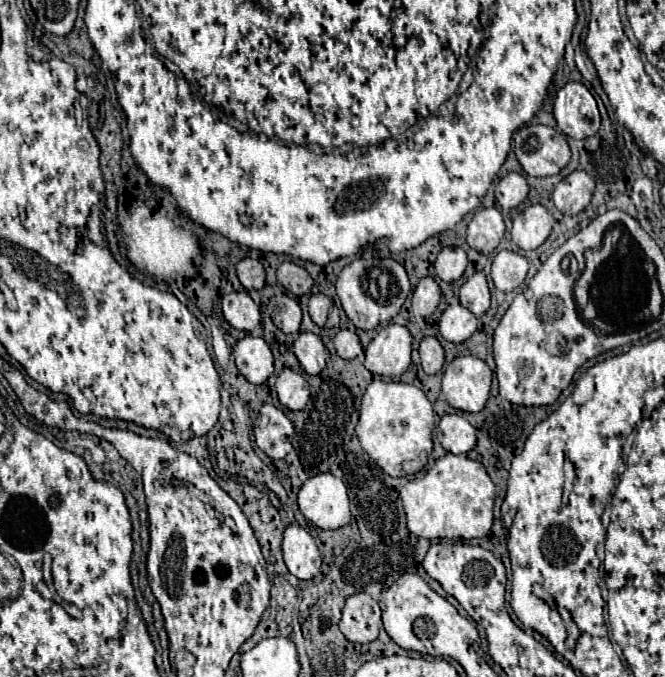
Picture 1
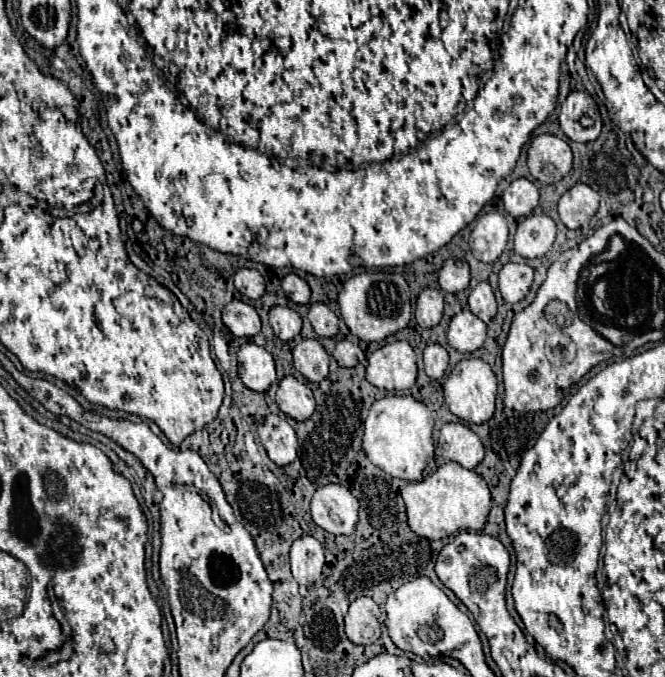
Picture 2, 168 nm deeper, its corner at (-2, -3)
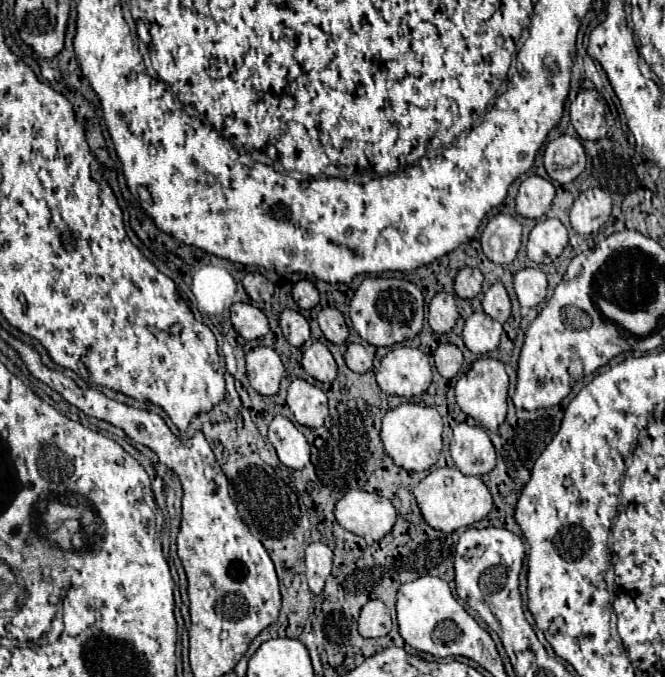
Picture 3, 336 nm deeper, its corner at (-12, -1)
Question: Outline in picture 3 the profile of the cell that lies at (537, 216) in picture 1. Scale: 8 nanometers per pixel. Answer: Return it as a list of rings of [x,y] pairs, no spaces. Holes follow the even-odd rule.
[[[544,219],[536,223],[528,237],[528,257],[534,263],[550,265],[566,247],[568,231],[560,219]]]

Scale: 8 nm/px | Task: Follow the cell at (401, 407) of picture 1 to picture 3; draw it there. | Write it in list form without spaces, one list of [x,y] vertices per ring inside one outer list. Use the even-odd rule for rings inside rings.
[[[402,403],[384,415],[380,439],[394,465],[404,471],[428,471],[438,461],[442,451],[442,417],[434,407]]]

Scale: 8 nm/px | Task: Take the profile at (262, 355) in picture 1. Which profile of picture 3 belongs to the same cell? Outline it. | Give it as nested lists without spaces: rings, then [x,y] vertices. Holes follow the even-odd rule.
[[[256,347],[246,355],[246,371],[250,385],[260,395],[276,395],[286,369],[278,353],[270,347]]]

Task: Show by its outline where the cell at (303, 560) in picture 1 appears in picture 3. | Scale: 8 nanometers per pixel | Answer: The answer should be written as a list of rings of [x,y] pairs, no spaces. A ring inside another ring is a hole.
[[[316,541],[306,547],[306,579],[312,593],[322,593],[324,581],[330,575],[332,551],[328,545]]]

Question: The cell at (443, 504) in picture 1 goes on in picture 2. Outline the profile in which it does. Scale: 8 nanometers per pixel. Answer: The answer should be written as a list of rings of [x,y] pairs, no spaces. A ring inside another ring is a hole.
[[[444,463],[436,473],[418,483],[408,483],[402,489],[406,503],[408,525],[414,533],[426,539],[446,539],[460,529],[482,529],[490,513],[490,489],[486,481],[458,463]]]

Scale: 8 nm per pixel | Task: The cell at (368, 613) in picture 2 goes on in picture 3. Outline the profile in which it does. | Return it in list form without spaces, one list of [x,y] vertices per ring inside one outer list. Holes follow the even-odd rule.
[[[374,599],[362,607],[360,619],[358,619],[358,633],[362,637],[372,637],[372,639],[384,637],[388,635],[390,627],[392,627],[392,619],[382,601]]]

